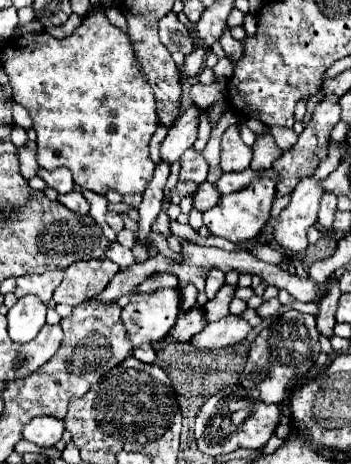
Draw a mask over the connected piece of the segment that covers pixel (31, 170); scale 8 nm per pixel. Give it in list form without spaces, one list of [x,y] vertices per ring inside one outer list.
[[[27,142],[25,146],[21,146],[17,154],[19,154],[19,170],[29,180],[39,170],[39,164],[35,160],[35,142]]]

